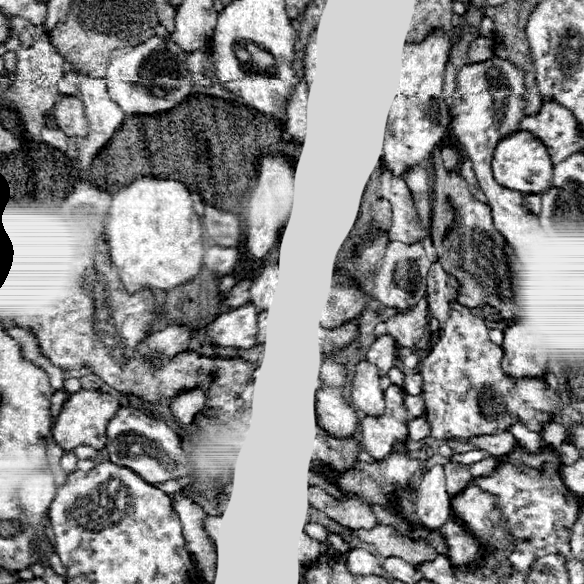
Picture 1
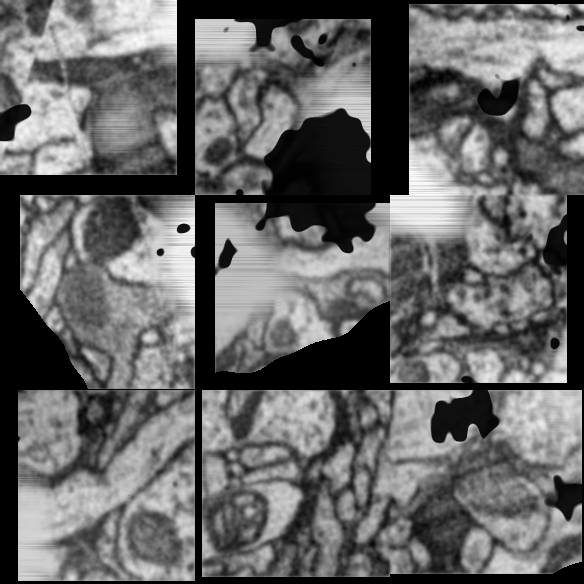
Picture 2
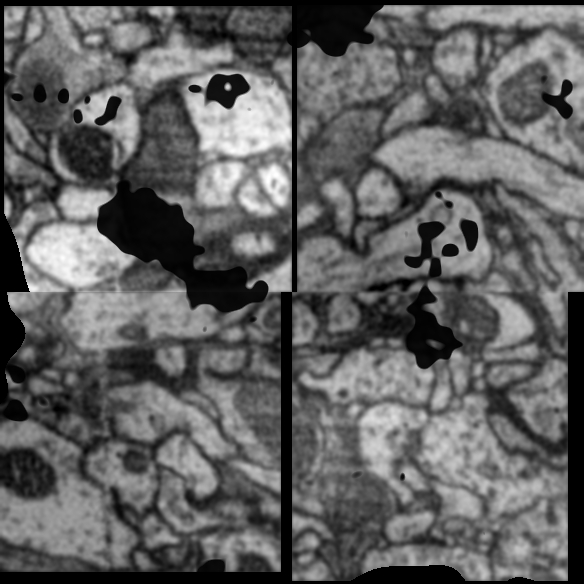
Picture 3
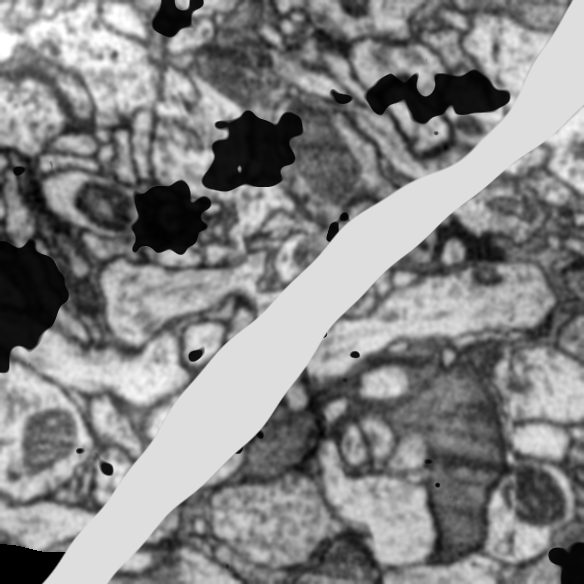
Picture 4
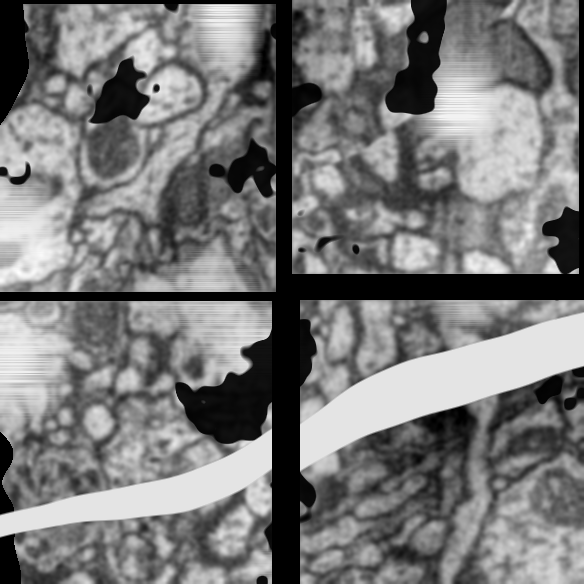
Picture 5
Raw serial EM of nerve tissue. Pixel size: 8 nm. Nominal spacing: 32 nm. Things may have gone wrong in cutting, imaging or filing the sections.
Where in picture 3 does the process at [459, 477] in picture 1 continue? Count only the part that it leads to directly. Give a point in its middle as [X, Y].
[500, 375]

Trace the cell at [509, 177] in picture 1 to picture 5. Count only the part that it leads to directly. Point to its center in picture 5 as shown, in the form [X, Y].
[174, 91]

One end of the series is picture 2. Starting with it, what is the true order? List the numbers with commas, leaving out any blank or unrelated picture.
2, 3, 4, 5, 1

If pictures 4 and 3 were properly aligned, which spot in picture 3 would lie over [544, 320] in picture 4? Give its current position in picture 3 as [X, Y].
[69, 297]

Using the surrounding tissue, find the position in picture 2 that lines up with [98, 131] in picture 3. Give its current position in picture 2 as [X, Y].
[130, 245]

